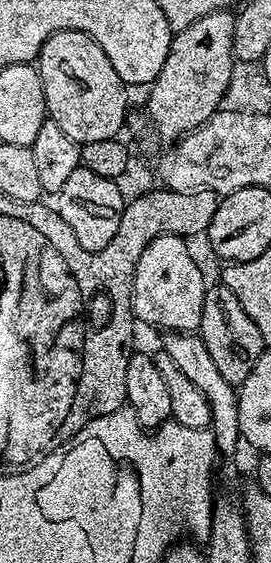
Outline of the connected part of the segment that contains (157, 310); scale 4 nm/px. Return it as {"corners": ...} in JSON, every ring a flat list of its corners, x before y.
{"corners":[[179,233,162,235,151,242,145,253,141,253,135,274,135,295,131,299,140,324,152,323,155,327,163,327,164,332,198,332,205,282,202,269,195,264,183,239,186,238]]}

